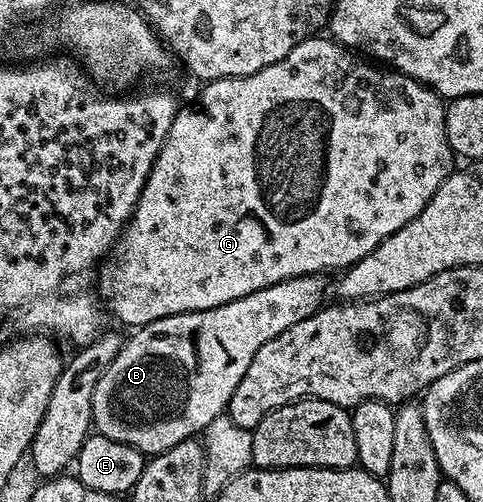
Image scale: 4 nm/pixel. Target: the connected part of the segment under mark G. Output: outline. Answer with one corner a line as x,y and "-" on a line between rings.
314,37
295,45
295,49
291,49
283,61
275,61
275,65
267,65
253,75
206,82
197,100
190,107
182,106
178,110
175,121
171,121
163,149
143,185
137,208
125,224
115,250
100,264
95,279
96,290
112,318
114,315
119,322
126,323
129,329
136,329
163,317
215,309
239,297
247,297
247,293
267,289
276,283
286,283
300,275
340,272
367,257
367,253
391,237
391,233
403,229
403,225
419,217
427,201
435,197
439,185
447,181
447,177
455,170
455,156
447,141
446,104
442,96
402,71
386,69
366,61
360,54
342,47
332,37
321,38

